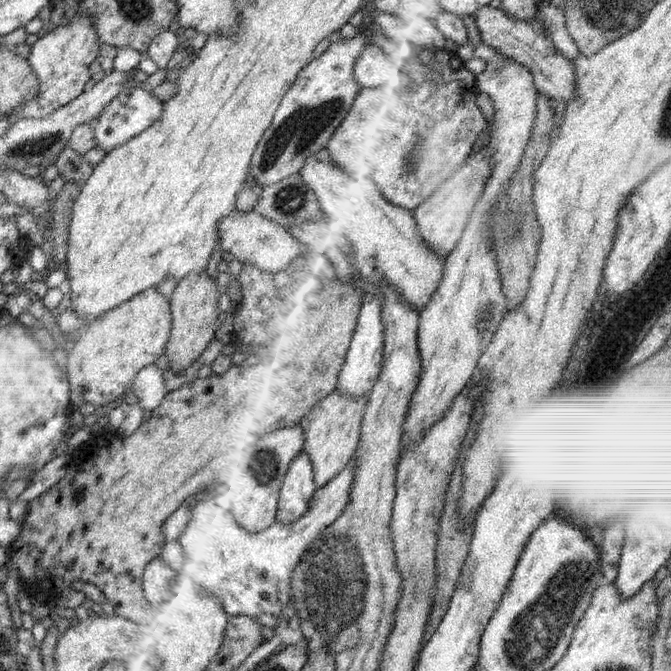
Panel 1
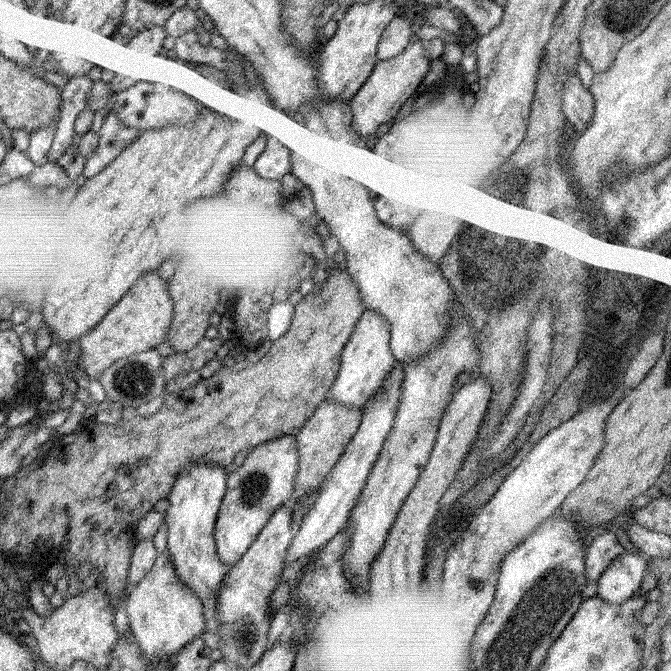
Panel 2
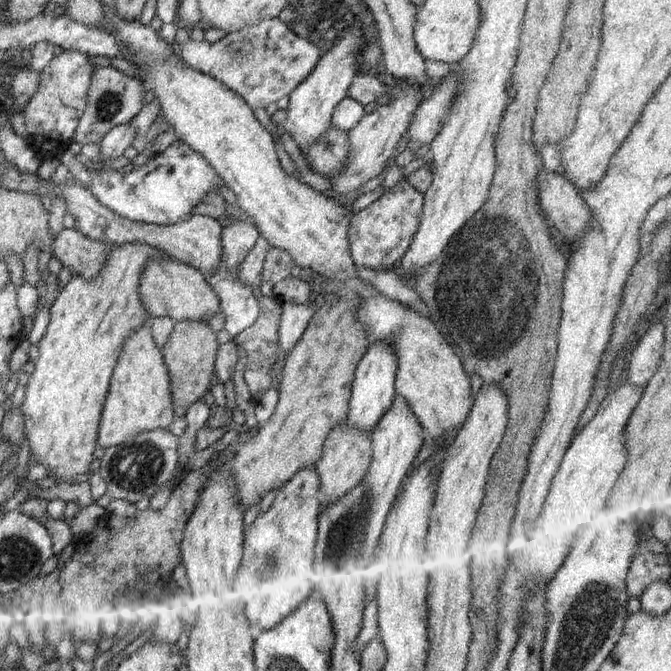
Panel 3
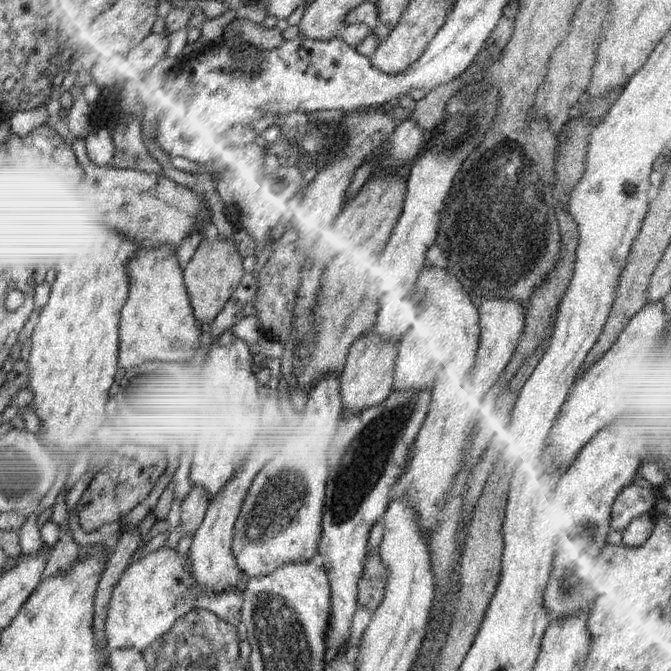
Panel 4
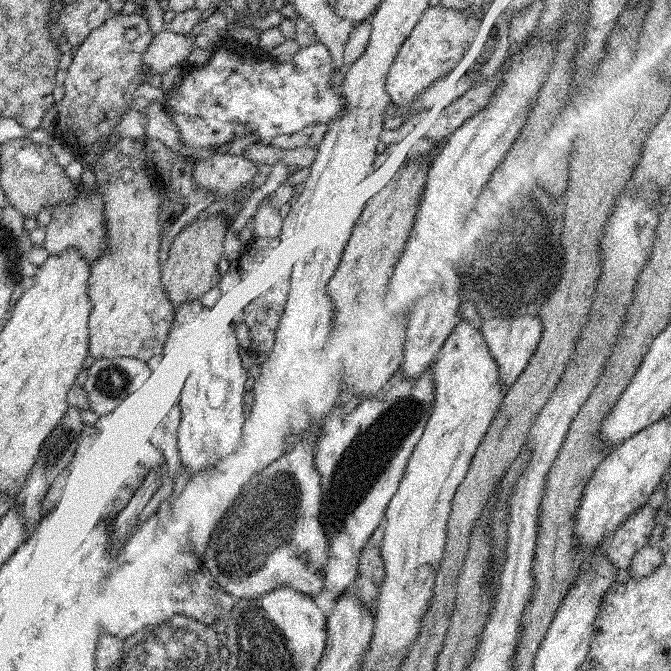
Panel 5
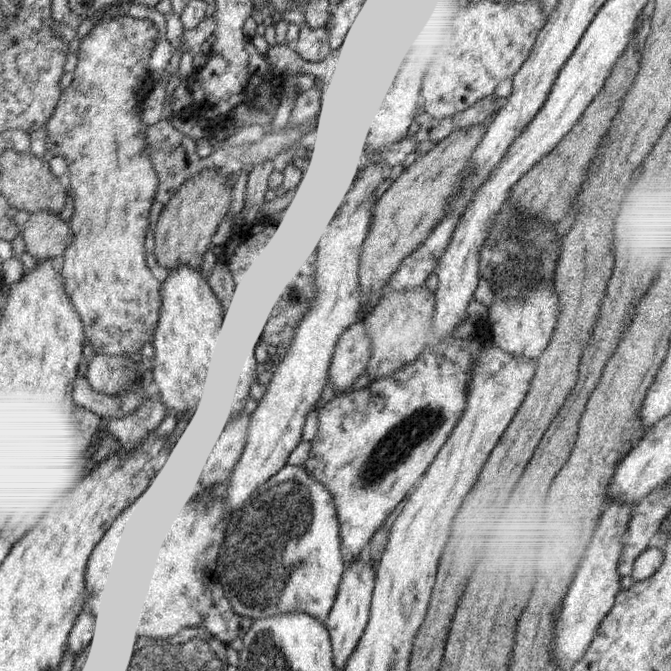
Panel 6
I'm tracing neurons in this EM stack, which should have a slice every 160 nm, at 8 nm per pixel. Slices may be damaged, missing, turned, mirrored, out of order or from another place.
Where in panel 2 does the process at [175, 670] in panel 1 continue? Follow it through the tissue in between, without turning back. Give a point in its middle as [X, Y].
[164, 616]

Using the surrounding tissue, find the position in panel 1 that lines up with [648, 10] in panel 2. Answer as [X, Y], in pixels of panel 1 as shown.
[639, 3]

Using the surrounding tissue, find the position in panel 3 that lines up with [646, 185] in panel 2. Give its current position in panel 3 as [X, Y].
[616, 230]

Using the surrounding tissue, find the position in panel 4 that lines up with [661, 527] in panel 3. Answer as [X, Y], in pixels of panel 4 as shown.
[644, 471]

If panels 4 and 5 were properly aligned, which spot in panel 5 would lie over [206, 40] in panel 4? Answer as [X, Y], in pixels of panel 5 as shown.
[200, 57]

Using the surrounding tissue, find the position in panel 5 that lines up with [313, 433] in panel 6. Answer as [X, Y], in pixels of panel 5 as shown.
[302, 424]

